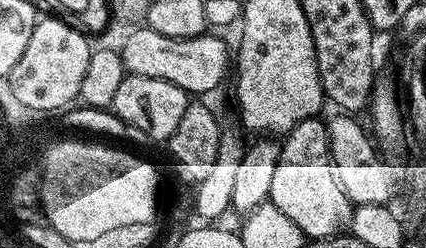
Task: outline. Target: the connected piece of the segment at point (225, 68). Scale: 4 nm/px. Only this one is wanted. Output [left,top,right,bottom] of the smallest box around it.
[119,26,231,94]

